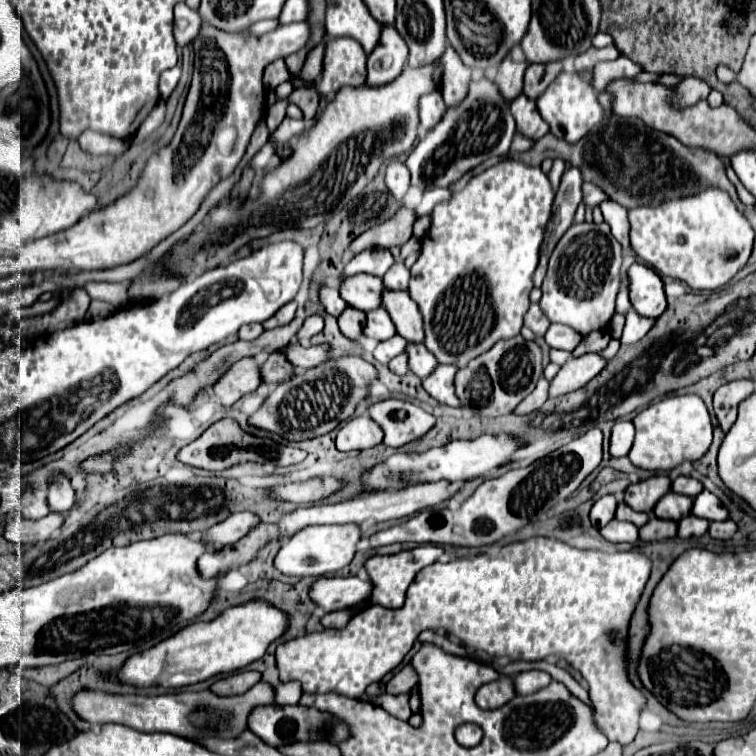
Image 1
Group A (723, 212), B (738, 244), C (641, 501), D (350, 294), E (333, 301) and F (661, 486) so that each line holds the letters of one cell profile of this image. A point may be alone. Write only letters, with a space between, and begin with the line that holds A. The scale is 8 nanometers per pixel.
A B
C F
D
E

